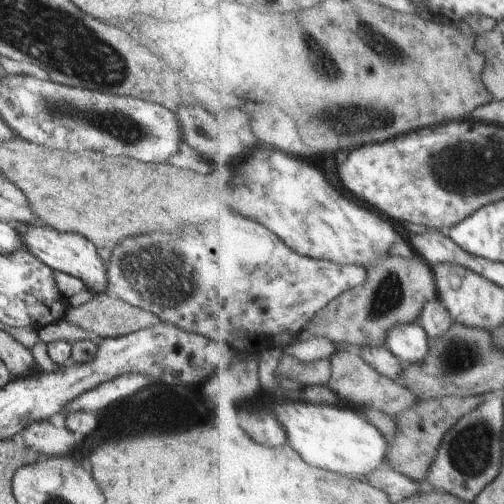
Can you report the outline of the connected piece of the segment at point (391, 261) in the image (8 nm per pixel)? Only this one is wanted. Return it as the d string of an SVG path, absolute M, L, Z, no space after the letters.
M387 254L367 271L367 280L361 286L345 291L328 304L300 334L303 341L313 336L329 338L335 344L353 344L357 347L377 344L385 347L387 330L397 324L418 322L427 302L439 300L435 274L419 256L405 257Z

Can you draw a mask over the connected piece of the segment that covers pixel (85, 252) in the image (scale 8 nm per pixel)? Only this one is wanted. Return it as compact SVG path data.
M17 224L13 227L18 232L19 240L23 242L23 249L37 257L47 268L83 280L85 288L93 292L93 295L105 291L107 288L105 267L95 251L96 247L87 238L83 238L77 232L56 231L46 224Z

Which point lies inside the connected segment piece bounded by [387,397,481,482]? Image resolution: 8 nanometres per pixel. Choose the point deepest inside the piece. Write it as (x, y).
(422, 428)

